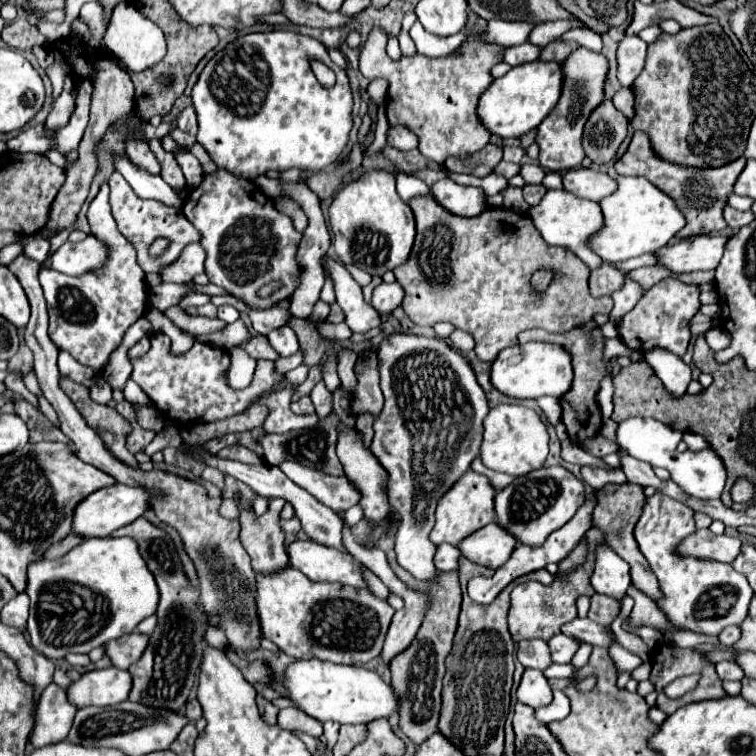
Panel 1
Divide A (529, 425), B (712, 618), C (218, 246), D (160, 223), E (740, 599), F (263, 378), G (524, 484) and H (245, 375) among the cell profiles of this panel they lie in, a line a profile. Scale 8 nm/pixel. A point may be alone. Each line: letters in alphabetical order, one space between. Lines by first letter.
A
B E
C
D
F
G
H

